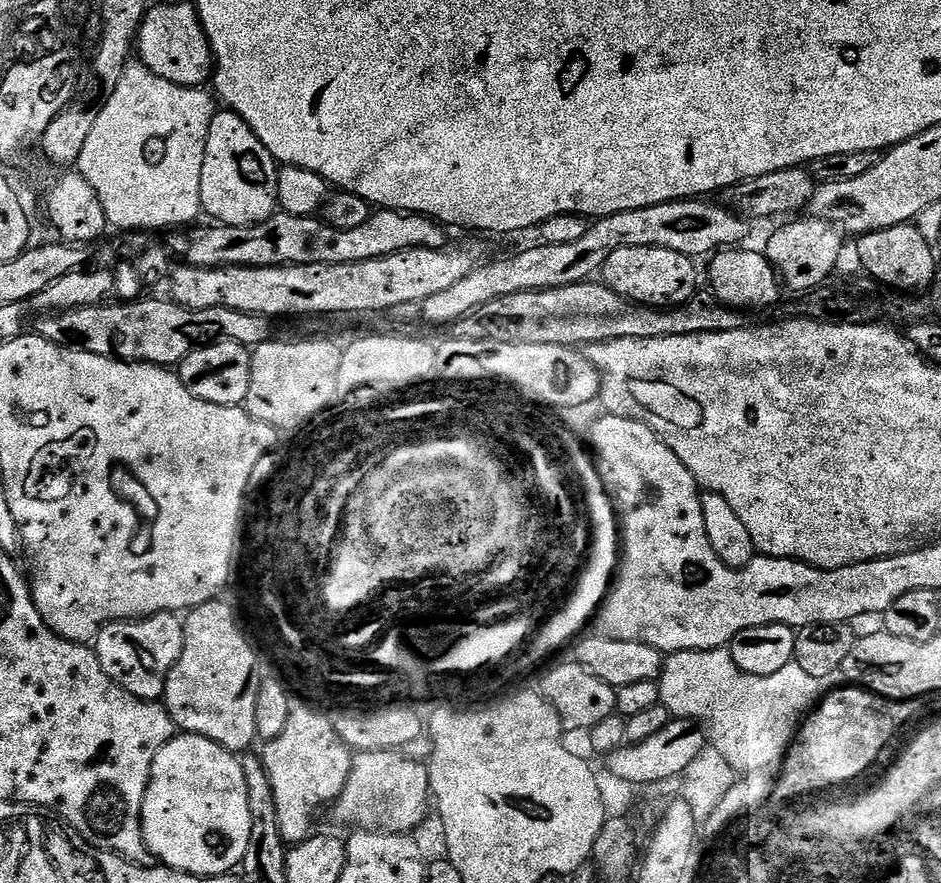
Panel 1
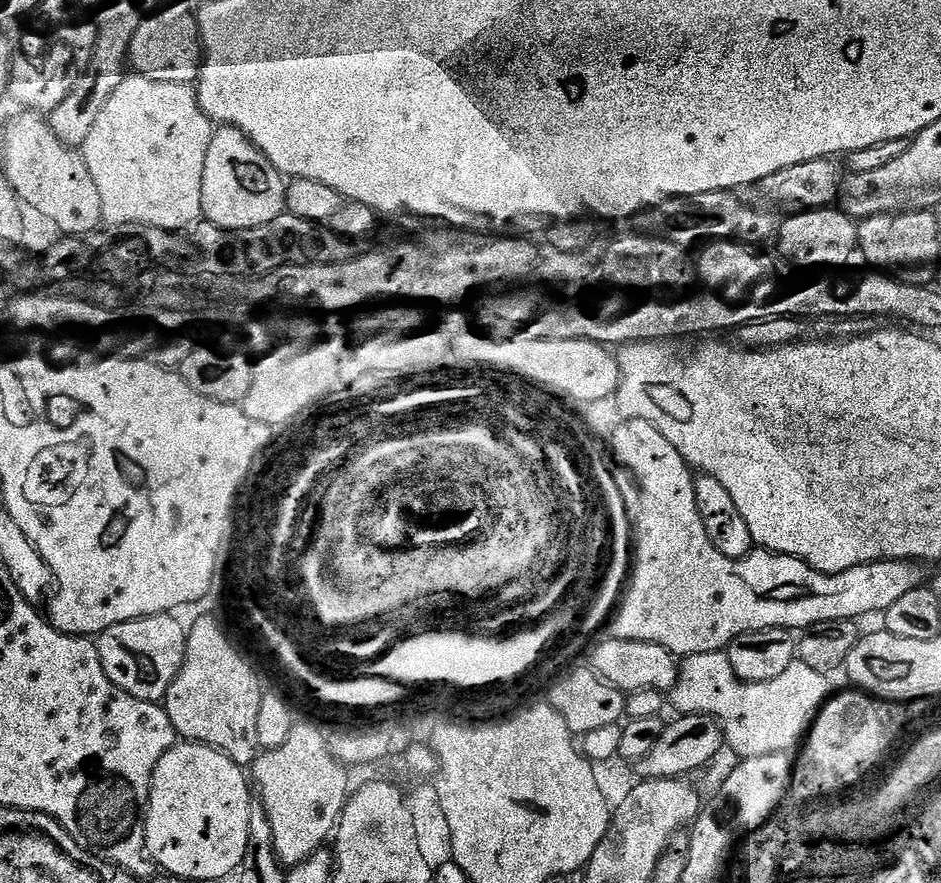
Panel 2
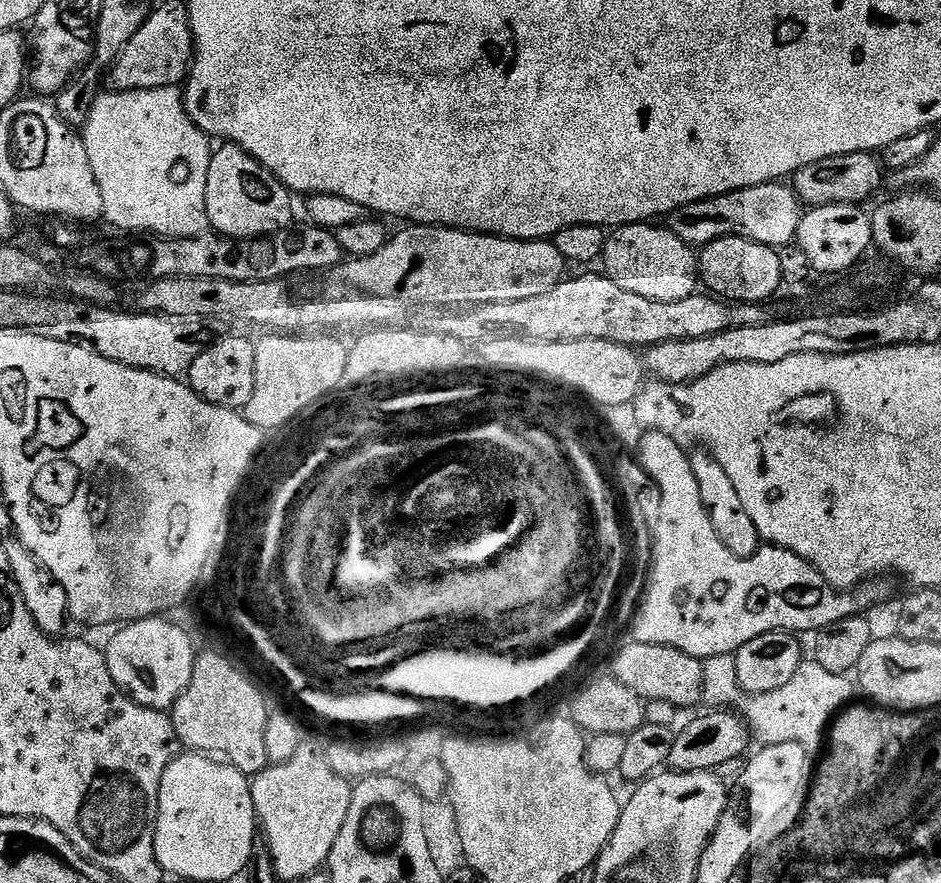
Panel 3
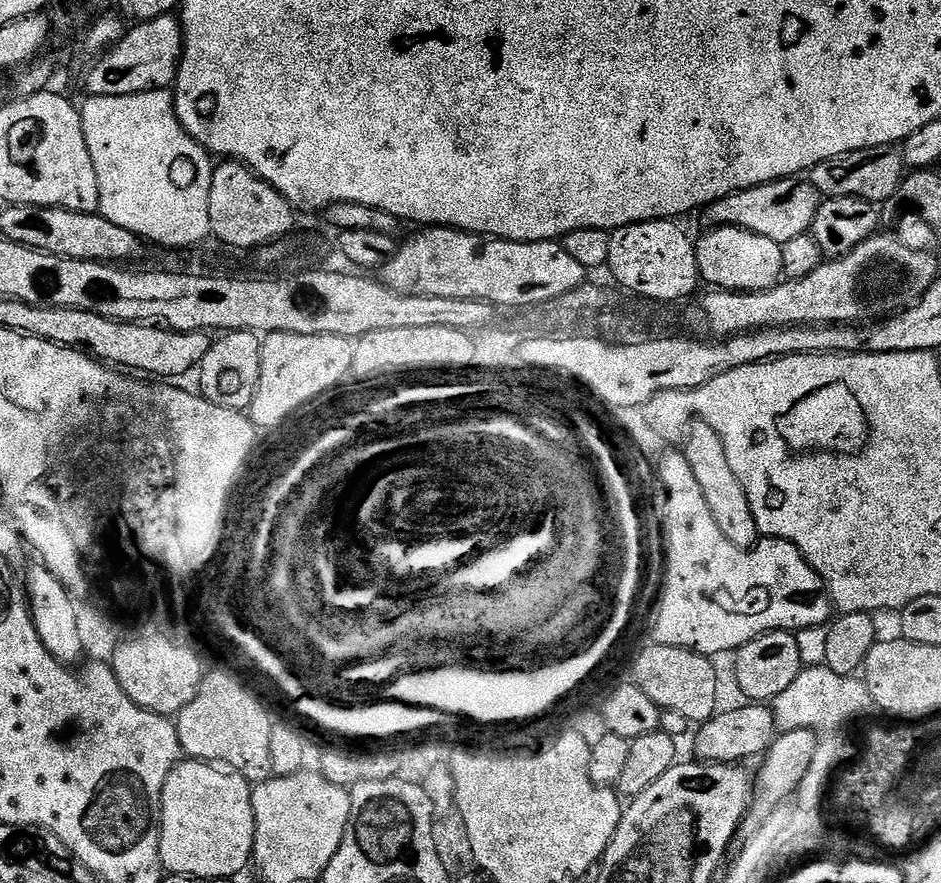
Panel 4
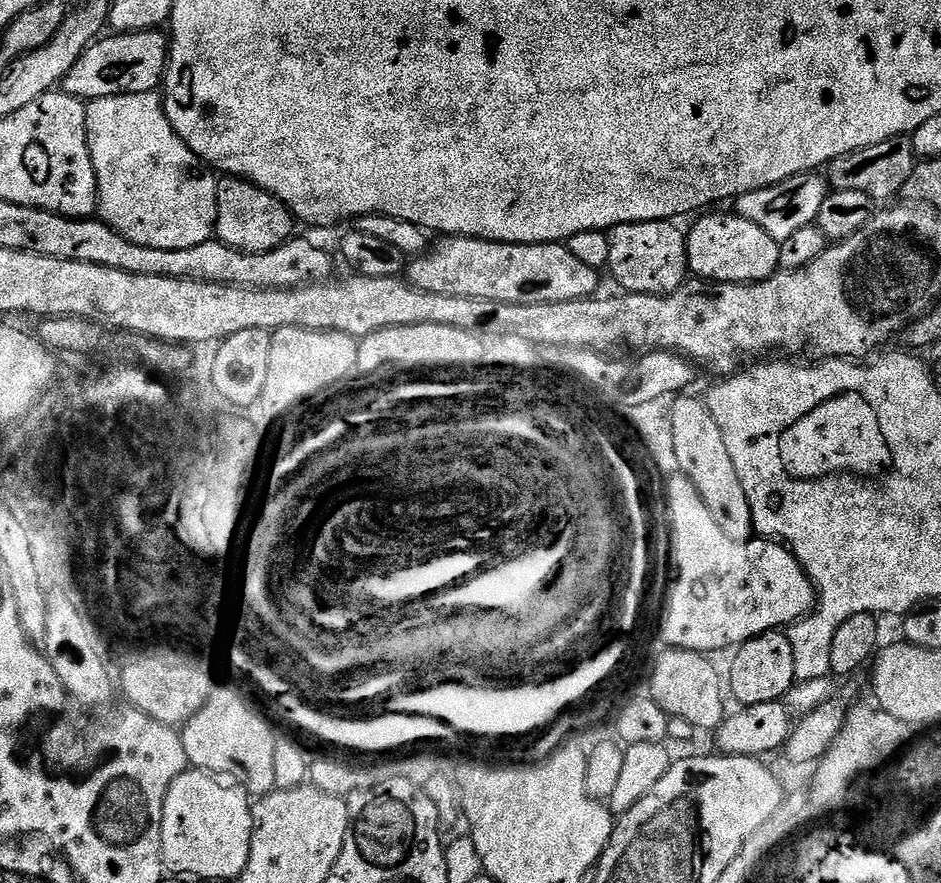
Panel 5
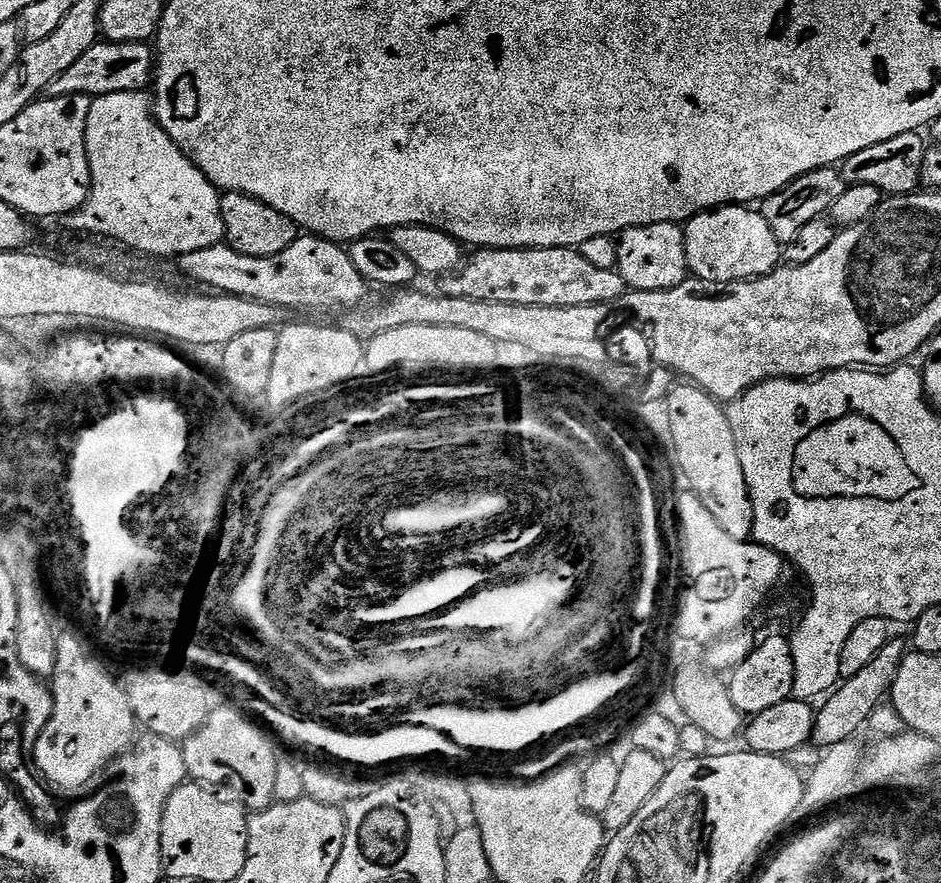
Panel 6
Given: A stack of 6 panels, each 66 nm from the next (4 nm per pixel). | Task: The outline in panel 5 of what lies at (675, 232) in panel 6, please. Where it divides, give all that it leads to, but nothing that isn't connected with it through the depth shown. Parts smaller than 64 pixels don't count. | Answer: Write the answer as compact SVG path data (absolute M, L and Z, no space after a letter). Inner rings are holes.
M651 220L650 222L634 222L608 229L610 242L610 262L607 271L621 284L625 293L633 296L671 296L686 283L688 271L688 241L683 231L676 229L677 225L670 220Z

